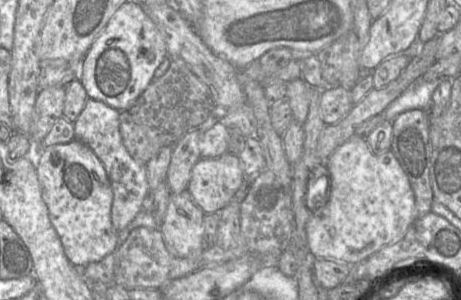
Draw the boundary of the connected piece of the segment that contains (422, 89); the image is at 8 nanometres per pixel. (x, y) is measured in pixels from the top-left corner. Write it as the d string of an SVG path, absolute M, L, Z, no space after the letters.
M419 78L385 108L381 114L383 119L393 121L399 114L405 111L414 109L429 110L432 94L441 81L425 82Z

